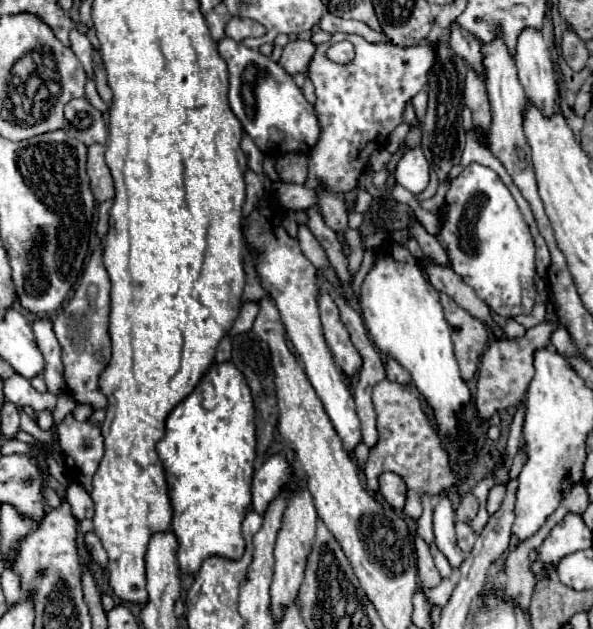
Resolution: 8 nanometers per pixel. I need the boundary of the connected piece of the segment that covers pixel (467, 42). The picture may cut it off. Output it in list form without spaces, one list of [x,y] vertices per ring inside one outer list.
[[[455,21],[449,25],[449,45],[457,55],[461,55],[469,65],[475,67],[475,71],[483,77],[483,65],[481,65],[481,43],[473,37],[473,33],[465,33],[461,25]]]

